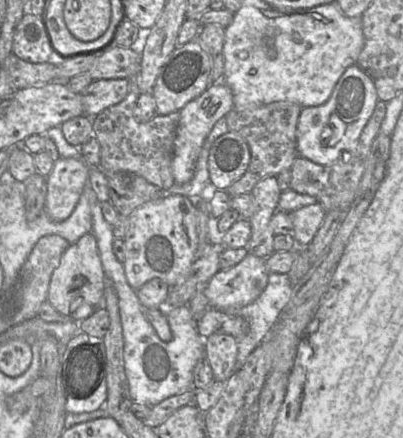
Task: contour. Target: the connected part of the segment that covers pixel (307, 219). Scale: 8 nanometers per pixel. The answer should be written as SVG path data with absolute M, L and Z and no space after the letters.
M320 203L304 206L290 212L293 222L293 237L298 247L307 247L322 225L327 211Z

